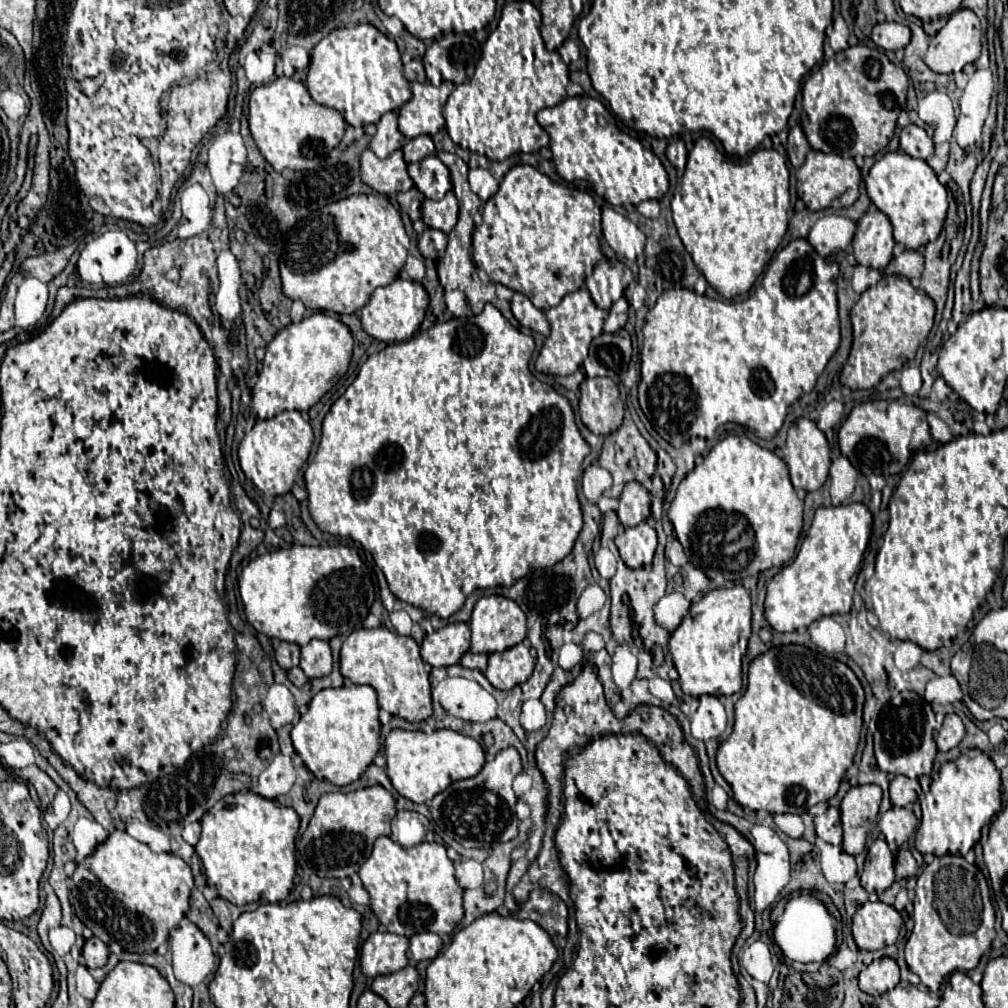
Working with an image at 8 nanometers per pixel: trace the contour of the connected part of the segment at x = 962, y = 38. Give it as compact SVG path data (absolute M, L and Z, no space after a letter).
M957 10L951 14L947 24L937 32L937 36L929 36L927 40L927 54L925 54L925 64L933 72L939 74L951 74L951 72L961 72L965 64L975 62L982 51L983 31L979 26L979 18L971 10Z

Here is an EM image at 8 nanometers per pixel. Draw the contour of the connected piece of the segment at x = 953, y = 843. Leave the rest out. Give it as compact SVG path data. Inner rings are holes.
M969 750L961 754L957 760L947 762L939 770L939 778L933 780L929 792L925 794L926 806L922 809L922 817L915 836L915 848L921 854L935 854L935 856L965 856L981 838L981 828L1001 810L1001 778L999 770L995 768L993 760L983 754L981 750Z

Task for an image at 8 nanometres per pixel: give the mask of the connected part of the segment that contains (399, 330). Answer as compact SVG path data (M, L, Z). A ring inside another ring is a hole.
M397 278L395 282L381 286L371 294L369 304L361 310L361 326L369 336L381 342L403 342L409 340L413 332L421 326L427 306L429 306L429 298L421 284Z

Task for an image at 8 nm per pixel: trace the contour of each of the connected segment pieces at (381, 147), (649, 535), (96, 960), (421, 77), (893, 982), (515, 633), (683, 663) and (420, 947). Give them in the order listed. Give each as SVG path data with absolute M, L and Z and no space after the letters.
M387 112L377 122L377 134L371 138L371 150L379 158L387 158L391 152L403 148L407 138L397 128L397 112Z
M647 522L633 528L625 528L623 534L615 538L619 554L629 568L649 566L657 548L657 533Z
M93 936L93 938L85 940L83 956L85 956L87 968L103 968L103 966L105 966L105 962L107 962L109 950L107 950L107 946L105 946L99 938L95 938L95 936Z
M411 60L409 64L405 64L405 78L409 82L425 82L425 70L423 64L419 60Z
M875 958L859 974L859 988L871 996L885 994L900 982L900 969L891 958Z
M485 596L485 598L477 600L469 628L471 628L471 652L475 652L475 654L505 652L505 650L521 644L527 634L527 622L525 622L523 610L505 596Z
M743 586L717 588L695 600L669 638L681 690L689 696L731 696L742 688L742 658L751 628L751 596Z
M421 932L415 934L411 938L411 946L409 946L409 956L413 962L421 962L421 960L433 960L439 950L441 950L441 936L435 932Z

